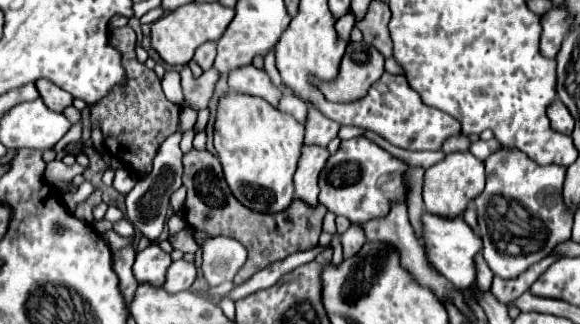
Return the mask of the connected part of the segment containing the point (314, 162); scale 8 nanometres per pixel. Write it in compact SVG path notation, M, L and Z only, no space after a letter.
M302 147L302 159L294 175L296 199L302 199L306 205L318 205L318 175L328 161L330 153L324 147Z

